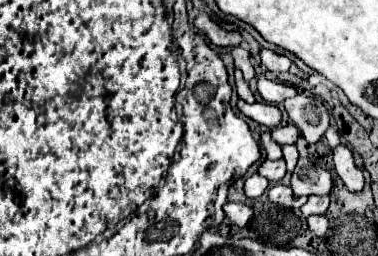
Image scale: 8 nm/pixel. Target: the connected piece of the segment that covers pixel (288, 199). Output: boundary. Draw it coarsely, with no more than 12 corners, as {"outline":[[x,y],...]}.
{"outline":[[275,184],[269,190],[271,202],[293,210],[307,202],[295,196],[291,186]]}

